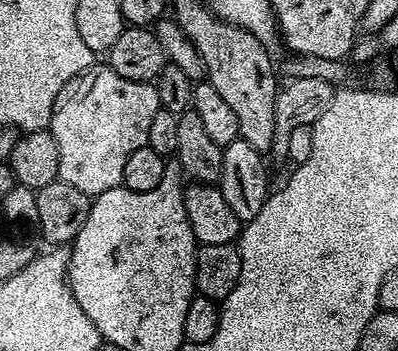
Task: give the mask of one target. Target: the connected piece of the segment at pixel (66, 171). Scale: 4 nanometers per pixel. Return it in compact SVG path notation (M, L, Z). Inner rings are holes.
M92 67L75 78L72 84L63 88L59 94L51 124L49 126L53 139L57 139L57 159L59 160L59 180L77 187L77 191L94 199L105 191L120 188L125 175L125 162L129 155L141 146L148 144L149 127L153 117L161 108L159 91L154 84L133 79L121 79L117 71L110 67Z

